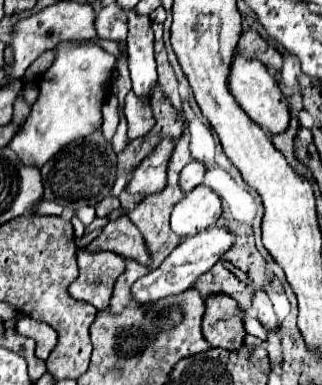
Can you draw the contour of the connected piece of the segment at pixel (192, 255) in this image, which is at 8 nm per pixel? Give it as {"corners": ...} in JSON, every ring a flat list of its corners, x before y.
{"corners":[[211,226,195,236,189,236,185,238,167,258,165,262,151,270,147,276,139,278,135,284,133,284,133,298,139,302,139,304,149,304,149,302,155,302,155,300,161,300,165,296,171,296,171,294,179,294,187,288,191,288,195,284,195,280,207,272,209,268,213,268,217,264,217,260,221,260,221,256,235,246,235,234,227,228,217,228,217,226]]}

